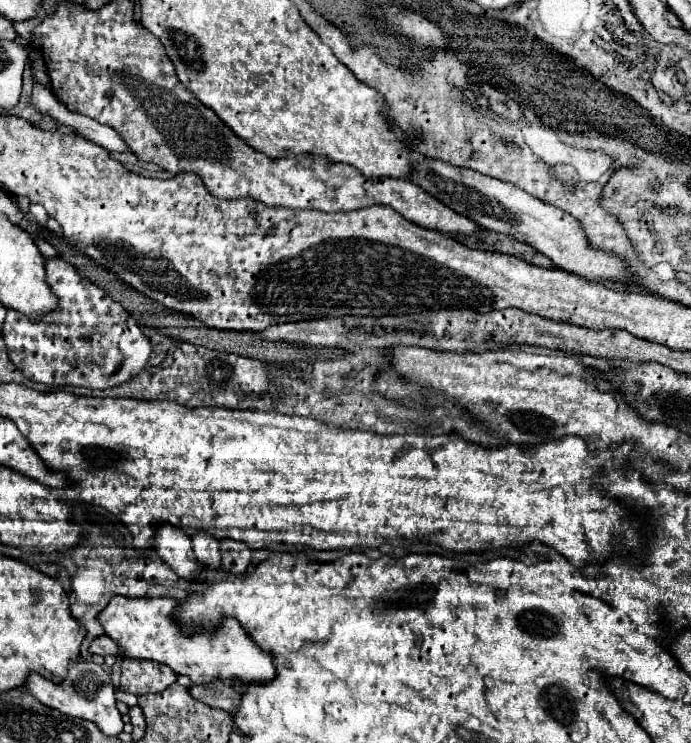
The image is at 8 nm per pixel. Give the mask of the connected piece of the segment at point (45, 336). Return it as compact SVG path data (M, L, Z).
M63 259L47 261L47 283L51 283L51 289L55 289L55 295L59 295L59 311L55 311L55 315L47 315L43 323L31 323L31 319L19 315L19 311L7 311L3 325L3 341L9 349L9 359L27 379L45 385L85 385L91 389L109 389L121 385L147 365L151 355L149 339L141 333L135 319L101 287L81 277Z

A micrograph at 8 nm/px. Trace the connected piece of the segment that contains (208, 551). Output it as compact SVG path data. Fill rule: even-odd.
M197 531L193 537L193 549L199 559L209 569L219 569L221 567L221 553L219 553L219 541L211 539L209 535L203 535L203 531Z

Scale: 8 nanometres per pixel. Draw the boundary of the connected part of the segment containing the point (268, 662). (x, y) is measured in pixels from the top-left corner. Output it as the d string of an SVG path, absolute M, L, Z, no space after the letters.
M113 597L109 605L99 613L99 623L105 633L119 643L125 657L149 659L171 667L177 675L187 675L197 685L207 685L215 679L229 679L233 683L269 683L275 679L277 669L273 657L259 649L251 635L241 627L235 617L223 617L223 623L213 631L183 633L177 619L173 617L179 599L123 599Z

